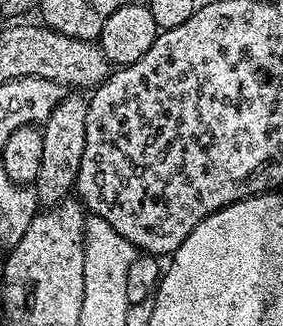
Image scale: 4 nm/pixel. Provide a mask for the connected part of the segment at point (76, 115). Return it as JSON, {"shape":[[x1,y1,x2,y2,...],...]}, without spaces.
{"shape":[[67,94,52,109,41,128,44,137,44,153,40,160,40,173,36,173,32,184,38,195,39,204,53,205,75,190,80,173,80,157,84,157,84,125,88,117,87,100,81,99,81,94]]}

